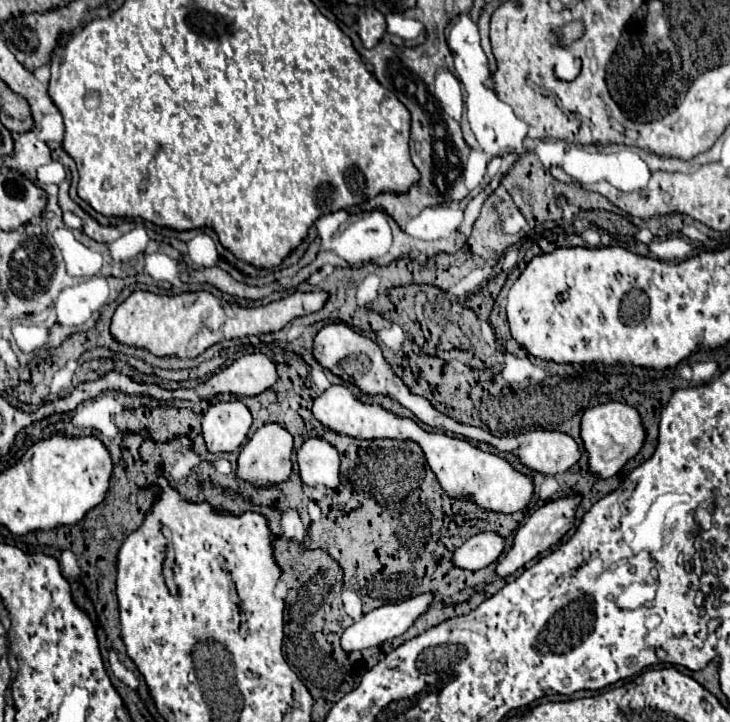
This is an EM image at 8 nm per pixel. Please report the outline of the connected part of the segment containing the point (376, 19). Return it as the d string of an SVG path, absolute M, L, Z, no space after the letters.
M367 7L359 11L357 25L359 25L359 37L367 49L375 47L387 29L383 13L379 13L377 9L367 9Z

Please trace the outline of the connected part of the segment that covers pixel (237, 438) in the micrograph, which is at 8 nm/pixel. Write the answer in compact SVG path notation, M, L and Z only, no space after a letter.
M239 399L211 405L203 417L203 437L209 451L235 451L245 441L251 421L253 417L249 407Z

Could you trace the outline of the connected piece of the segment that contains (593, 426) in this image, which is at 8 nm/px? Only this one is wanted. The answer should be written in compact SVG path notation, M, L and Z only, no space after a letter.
M609 401L597 407L591 407L583 413L581 419L581 437L585 449L589 453L589 469L603 479L617 475L623 465L633 459L645 441L645 427L641 423L641 415L635 407L619 401Z

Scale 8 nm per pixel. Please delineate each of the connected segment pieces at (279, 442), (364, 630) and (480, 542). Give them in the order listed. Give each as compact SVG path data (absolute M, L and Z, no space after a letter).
M265 423L255 431L255 435L243 447L237 461L239 479L249 479L255 485L281 483L291 475L293 469L293 435L281 423Z
M429 591L429 593L421 593L417 597L411 597L411 599L405 599L401 603L391 603L391 605L383 605L379 609L373 609L369 611L367 615L363 615L359 621L355 621L351 627L345 629L343 637L341 637L341 647L345 651L359 651L359 649L367 649L367 647L375 647L375 645L381 645L385 641L391 641L399 635L403 635L419 615L423 615L429 605L433 603L435 595Z
M485 531L473 535L469 541L465 541L453 557L453 563L461 569L477 571L491 563L495 563L505 549L505 537L497 531Z

